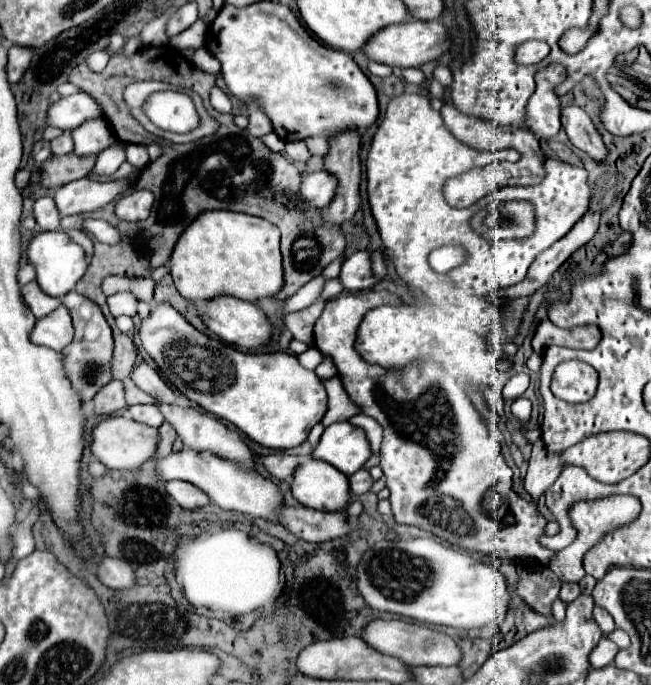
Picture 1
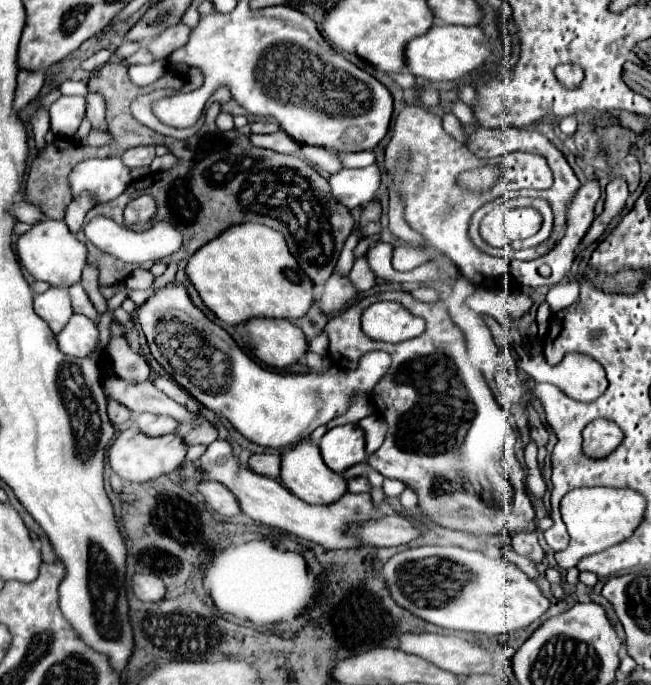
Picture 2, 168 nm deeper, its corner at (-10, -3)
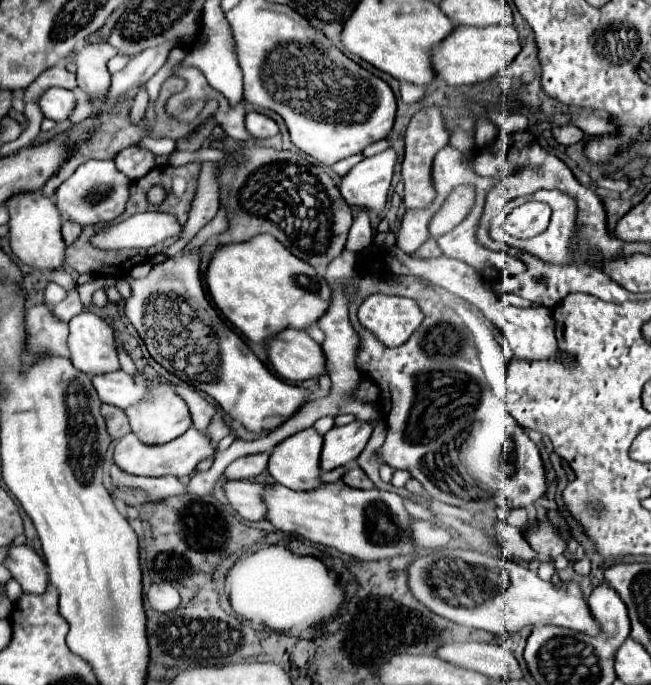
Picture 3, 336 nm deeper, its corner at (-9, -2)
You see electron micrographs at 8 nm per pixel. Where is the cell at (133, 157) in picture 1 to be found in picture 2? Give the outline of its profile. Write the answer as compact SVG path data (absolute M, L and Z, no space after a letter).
M135 146L121 156L127 168L145 168L153 162L153 158L155 158L155 146Z

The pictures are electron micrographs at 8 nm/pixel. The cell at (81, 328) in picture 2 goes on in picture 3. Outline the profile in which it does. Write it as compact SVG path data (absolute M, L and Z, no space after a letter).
M82 311L70 319L68 347L74 367L90 377L120 369L114 349L114 331L92 311Z

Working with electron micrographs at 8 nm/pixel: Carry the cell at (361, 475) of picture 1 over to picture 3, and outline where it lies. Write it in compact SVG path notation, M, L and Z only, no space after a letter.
M352 465L346 475L342 477L342 481L348 485L348 487L354 487L354 489L372 489L374 483L368 479L368 475L358 467L358 465Z

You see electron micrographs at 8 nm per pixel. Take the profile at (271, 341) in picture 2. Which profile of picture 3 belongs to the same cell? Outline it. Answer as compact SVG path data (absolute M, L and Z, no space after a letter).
M284 329L266 341L268 361L288 381L318 379L326 373L322 347L300 329Z

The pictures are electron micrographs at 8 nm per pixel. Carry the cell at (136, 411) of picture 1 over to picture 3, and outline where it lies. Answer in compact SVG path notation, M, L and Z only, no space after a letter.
M150 381L150 385L154 391L154 399L150 403L138 403L138 405L126 409L126 415L130 419L130 429L146 445L168 443L170 439L176 439L192 425L190 413L186 411L186 403L182 403L182 399L178 399L178 395L174 395L174 387L170 383Z

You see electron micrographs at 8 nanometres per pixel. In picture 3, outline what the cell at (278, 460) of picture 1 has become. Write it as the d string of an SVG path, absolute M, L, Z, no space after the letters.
M254 453L232 461L226 469L226 479L252 479L258 477L268 465L268 453Z

